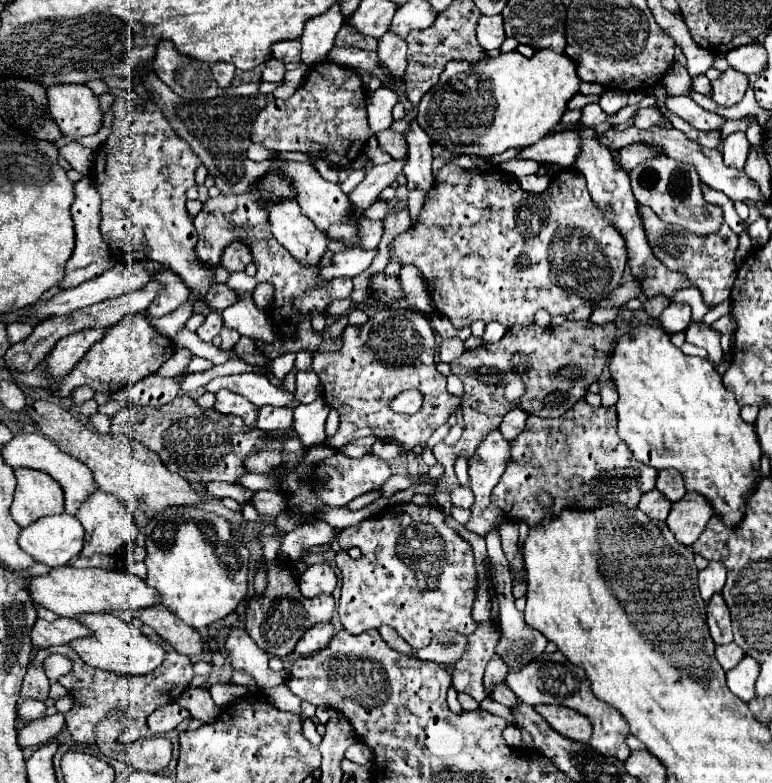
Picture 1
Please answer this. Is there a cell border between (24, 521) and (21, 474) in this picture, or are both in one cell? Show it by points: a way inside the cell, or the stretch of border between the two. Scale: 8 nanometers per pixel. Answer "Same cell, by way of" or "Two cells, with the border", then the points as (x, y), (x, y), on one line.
Same cell, by way of (20, 513), (25, 498)

